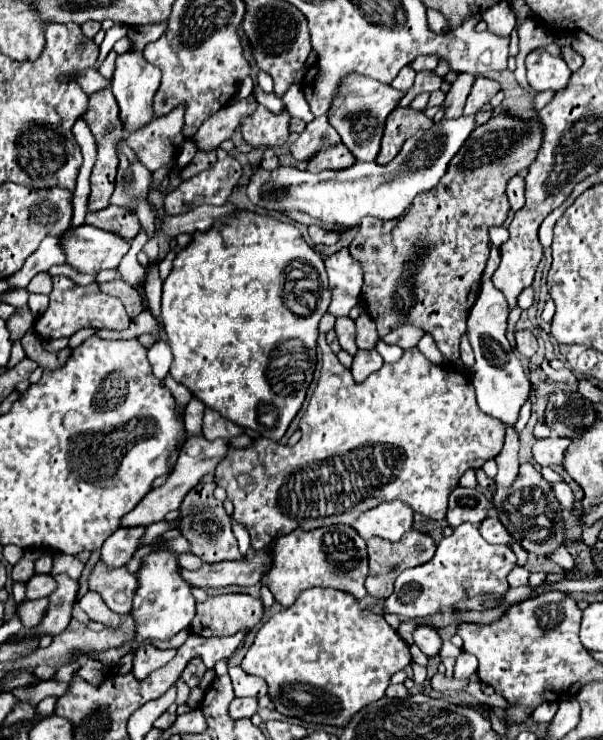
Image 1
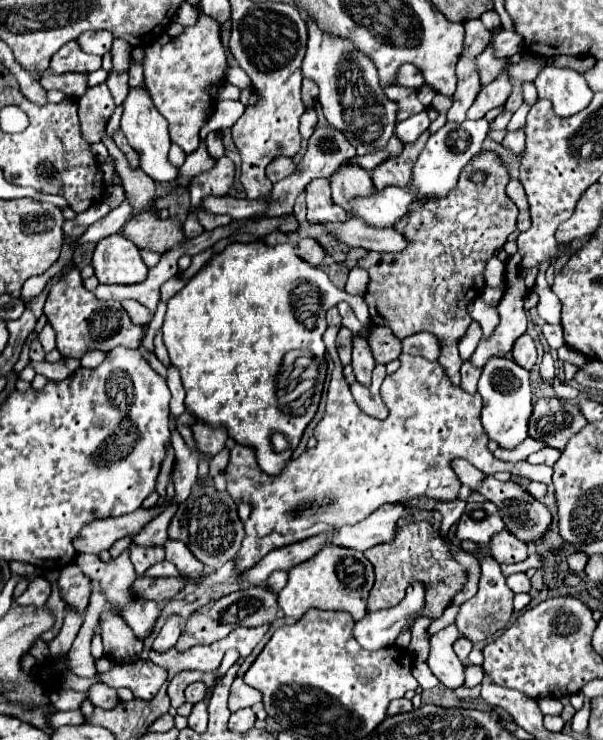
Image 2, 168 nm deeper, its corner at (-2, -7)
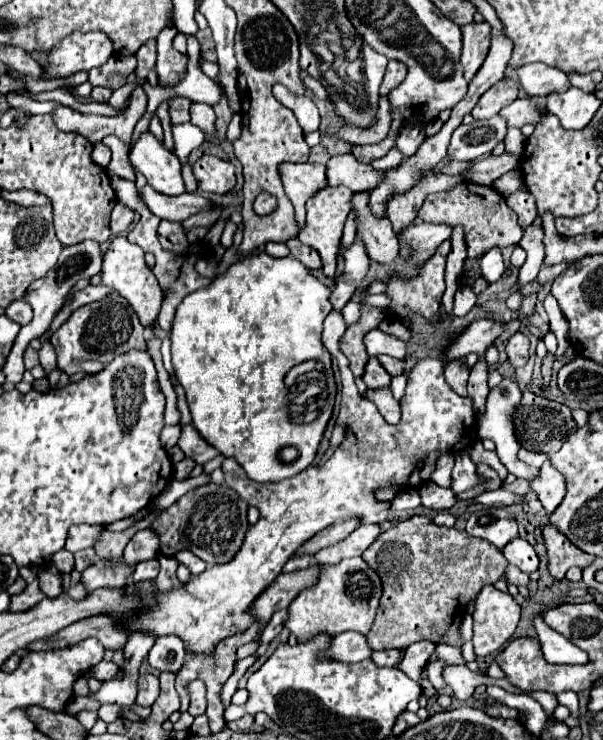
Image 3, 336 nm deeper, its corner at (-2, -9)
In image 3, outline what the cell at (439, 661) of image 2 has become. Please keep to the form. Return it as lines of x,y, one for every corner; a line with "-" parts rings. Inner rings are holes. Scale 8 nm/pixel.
445,666
443,668
443,680
453,690
453,698
457,698
457,700
471,698
473,690
482,684
487,686
496,685
507,692
518,695
530,693
530,691
515,688
505,678
494,679
489,676
483,676
483,674
477,674
477,672
471,672
467,666

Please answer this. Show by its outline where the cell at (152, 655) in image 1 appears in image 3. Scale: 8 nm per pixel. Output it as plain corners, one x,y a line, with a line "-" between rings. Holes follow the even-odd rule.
141,674
137,680
137,704
151,706
159,696
159,678
153,674

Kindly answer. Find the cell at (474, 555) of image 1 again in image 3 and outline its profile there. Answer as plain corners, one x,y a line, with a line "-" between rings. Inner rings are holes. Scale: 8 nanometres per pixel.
341,632
333,638
329,650
323,654
325,658
331,658
331,660
339,660
339,662
361,662
365,658
371,656
371,648
369,648
369,642
367,642
367,636
365,634
359,634
359,632

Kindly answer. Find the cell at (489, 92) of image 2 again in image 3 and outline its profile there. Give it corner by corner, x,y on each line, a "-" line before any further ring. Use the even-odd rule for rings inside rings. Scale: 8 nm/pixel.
509,78
499,80
497,84
493,84
475,104
475,108
471,110
471,116
475,120
483,120
489,116
495,116
501,108
509,106
511,102
517,100
517,84

